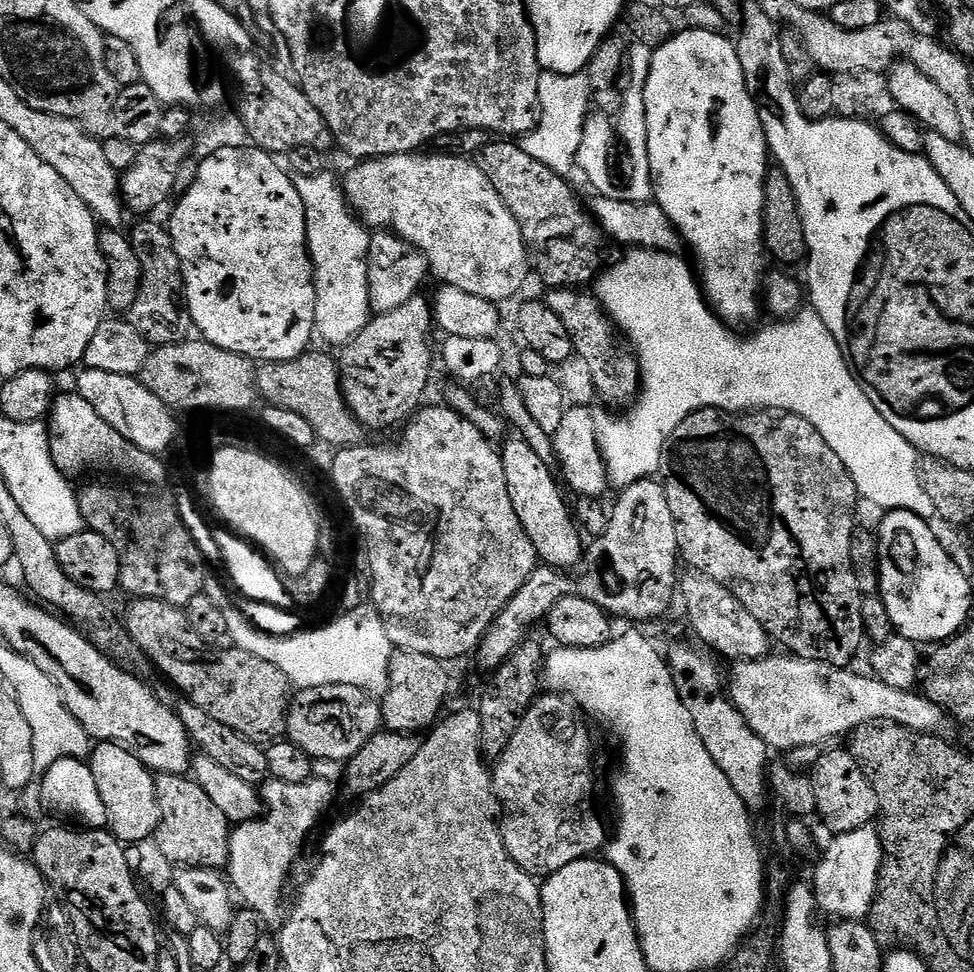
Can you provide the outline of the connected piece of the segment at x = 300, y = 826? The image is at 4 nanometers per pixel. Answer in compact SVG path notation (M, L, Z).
M319 778L313 779L311 783L269 779L262 788L262 815L231 829L226 876L239 899L241 896L251 911L268 918L271 912L279 910L284 879L287 878L292 863L299 858L312 827L319 822L320 815L324 812L324 796L331 792L331 786Z

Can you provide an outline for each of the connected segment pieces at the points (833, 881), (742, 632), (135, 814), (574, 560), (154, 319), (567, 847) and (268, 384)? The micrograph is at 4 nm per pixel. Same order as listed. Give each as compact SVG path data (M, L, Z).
M869 826L842 832L831 837L828 849L819 857L820 865L816 868L816 907L821 913L828 916L836 916L837 921L858 920L863 921L872 910L872 904L876 901L876 888L880 885L880 868L884 865L884 843L880 840L880 832L875 827Z
M688 570L685 573L685 576L683 573L679 577L678 588L682 593L682 600L684 596L684 608L688 611L688 624L696 631L701 645L707 646L721 657L722 655L729 656L729 661L732 662L761 660L762 657L769 655L768 632L762 626L762 622L758 622L758 618L754 618L754 614L750 614L750 610L746 610L742 602L738 602L738 598L728 585L695 570Z
M97 743L91 749L90 763L94 782L98 782L98 794L102 798L102 806L106 806L107 831L125 846L140 844L143 840L151 841L156 835L156 827L160 825L156 776L121 744Z
M513 435L512 438L503 441L500 457L502 470L506 470L510 502L514 502L514 514L518 514L518 522L522 522L530 542L534 542L537 557L547 567L557 570L575 569L583 557L585 545L580 544L582 532L574 519L573 509L564 501L560 493L561 485L554 472L546 468L533 447L520 435Z
M144 218L140 225L133 232L130 232L130 239L134 250L140 259L142 266L142 278L140 289L134 298L134 306L126 313L126 318L142 338L146 338L149 344L159 346L161 344L181 344L183 340L189 339L193 331L192 315L188 312L188 305L184 298L184 267L178 258L178 250L174 250L172 233L168 231L163 223L155 224L152 218Z
M563 694L537 695L525 717L522 718L521 726L515 731L510 739L510 744L503 750L501 756L495 760L492 773L492 792L496 795L496 802L499 808L498 823L500 826L500 837L510 854L512 861L522 870L526 870L537 878L547 878L553 876L562 866L570 866L570 862L592 858L596 852L605 847L610 836L610 828L604 825L604 816L600 813L600 808L596 805L596 768L592 765L592 732L588 729L589 721L582 715L581 709L569 697Z
M309 350L293 360L264 362L256 368L256 390L265 405L294 410L302 414L314 430L317 441L322 445L333 444L333 449L355 448L361 443L362 426L344 401L340 391L340 370L335 355Z

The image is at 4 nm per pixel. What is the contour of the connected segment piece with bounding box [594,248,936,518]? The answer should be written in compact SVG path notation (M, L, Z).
M634 248L625 253L613 268L605 267L594 284L596 299L626 337L640 362L642 391L631 407L623 414L604 410L604 413L596 416L598 446L609 485L613 489L623 490L634 482L655 477L660 471L665 442L692 412L703 408L720 408L723 412L771 410L778 413L794 408L796 413L806 418L806 422L810 422L810 426L818 430L818 434L822 434L822 438L826 438L830 450L842 458L842 466L850 470L850 478L854 478L861 497L868 496L872 504L899 506L925 518L936 515L934 502L930 502L926 490L922 490L916 448L902 438L902 434L894 430L894 426L890 426L882 414L878 414L874 402L870 402L866 390L862 390L856 379L846 353L841 350L834 334L830 334L826 322L822 322L815 308L801 307L795 316L772 322L776 324L758 329L753 336L739 336L736 333L739 331L733 330L712 311L693 265L688 265L683 255L653 252L650 248Z

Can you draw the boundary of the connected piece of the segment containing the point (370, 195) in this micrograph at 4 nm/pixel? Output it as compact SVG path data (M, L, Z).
M424 154L377 156L374 160L357 163L357 168L342 176L348 205L369 229L395 232L413 244L428 259L429 273L437 276L440 284L458 286L458 290L478 294L478 298L486 298L495 305L518 295L528 280L530 249L520 223L510 214L490 178L486 178L479 163L462 156L420 155Z

